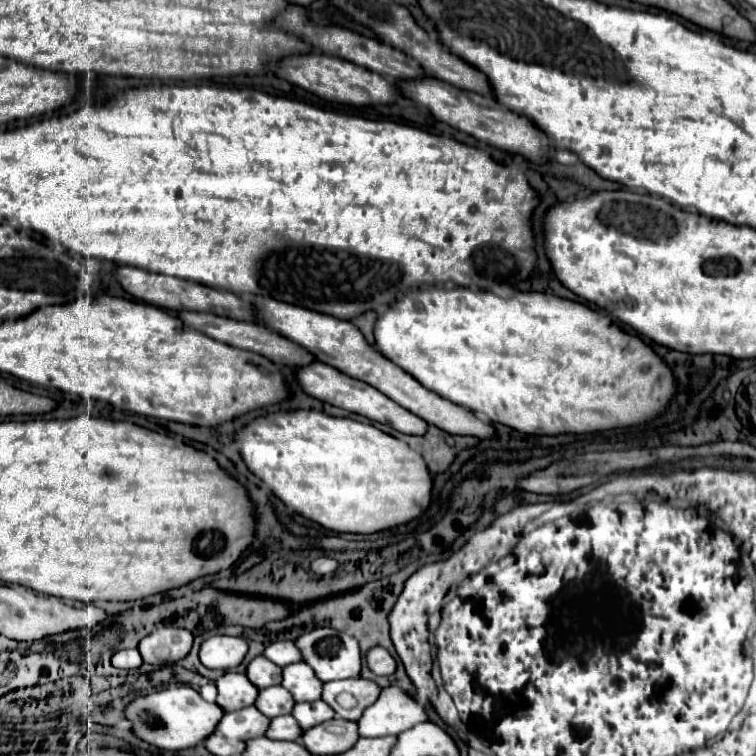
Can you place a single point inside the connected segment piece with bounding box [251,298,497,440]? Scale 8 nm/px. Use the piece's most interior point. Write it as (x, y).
(336, 342)

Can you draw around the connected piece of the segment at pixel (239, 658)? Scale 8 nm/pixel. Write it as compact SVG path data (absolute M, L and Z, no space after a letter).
M213 636L203 642L199 658L207 668L229 670L243 662L249 646L243 638L233 636Z

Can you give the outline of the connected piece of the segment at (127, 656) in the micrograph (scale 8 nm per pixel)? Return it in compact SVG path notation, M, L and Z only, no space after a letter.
M121 650L111 658L115 668L139 668L143 664L139 650Z

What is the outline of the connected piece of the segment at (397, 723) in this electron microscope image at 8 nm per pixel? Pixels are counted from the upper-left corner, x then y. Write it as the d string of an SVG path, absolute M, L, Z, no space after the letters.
M389 686L381 690L377 702L363 712L357 724L361 736L377 738L389 734L399 736L421 722L427 722L425 706L411 698L403 688Z

